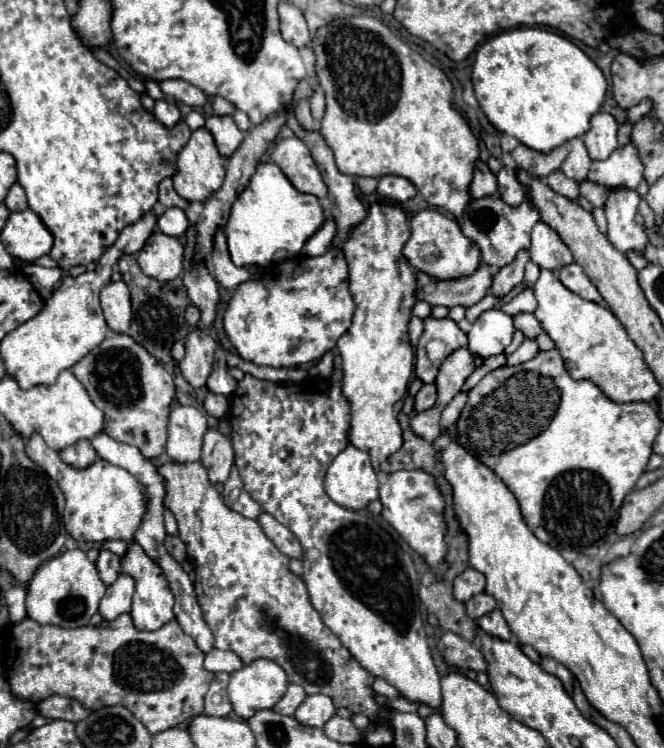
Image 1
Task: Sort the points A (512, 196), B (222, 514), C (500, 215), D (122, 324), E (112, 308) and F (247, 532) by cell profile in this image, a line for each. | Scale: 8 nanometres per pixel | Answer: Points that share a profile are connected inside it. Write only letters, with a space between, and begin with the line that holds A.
A
B F
C
D E

